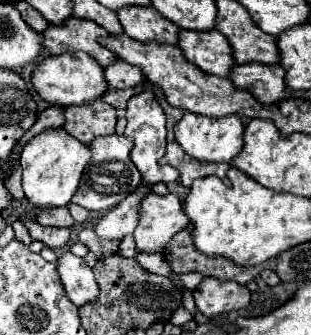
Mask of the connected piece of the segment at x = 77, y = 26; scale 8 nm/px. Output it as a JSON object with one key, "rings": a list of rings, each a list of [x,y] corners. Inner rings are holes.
{"rings":[[[69,18],[65,20],[61,26],[49,24],[49,28],[43,32],[43,46],[59,56],[65,52],[87,52],[89,56],[93,56],[103,68],[113,64],[113,60],[117,60],[117,56],[101,46],[101,38],[107,38],[109,32],[105,32],[105,28],[101,28],[99,24],[93,24],[91,20],[77,20],[77,18]]]}

